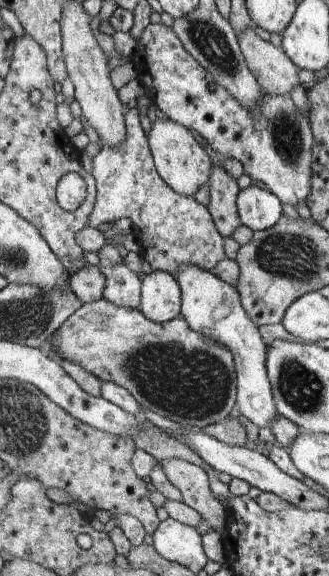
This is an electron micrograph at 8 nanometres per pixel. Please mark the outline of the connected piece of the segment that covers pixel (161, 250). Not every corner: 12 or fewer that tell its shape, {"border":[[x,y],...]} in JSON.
{"border":[[137,107],[104,144],[92,228],[132,219],[176,277],[227,258],[206,206],[161,179]]}

